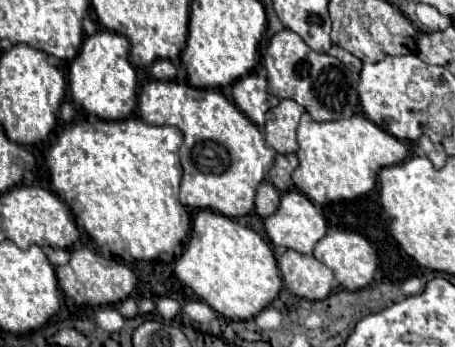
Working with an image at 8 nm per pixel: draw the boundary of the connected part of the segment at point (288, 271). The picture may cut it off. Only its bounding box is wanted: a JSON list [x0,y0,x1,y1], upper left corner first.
[277,249,333,301]

